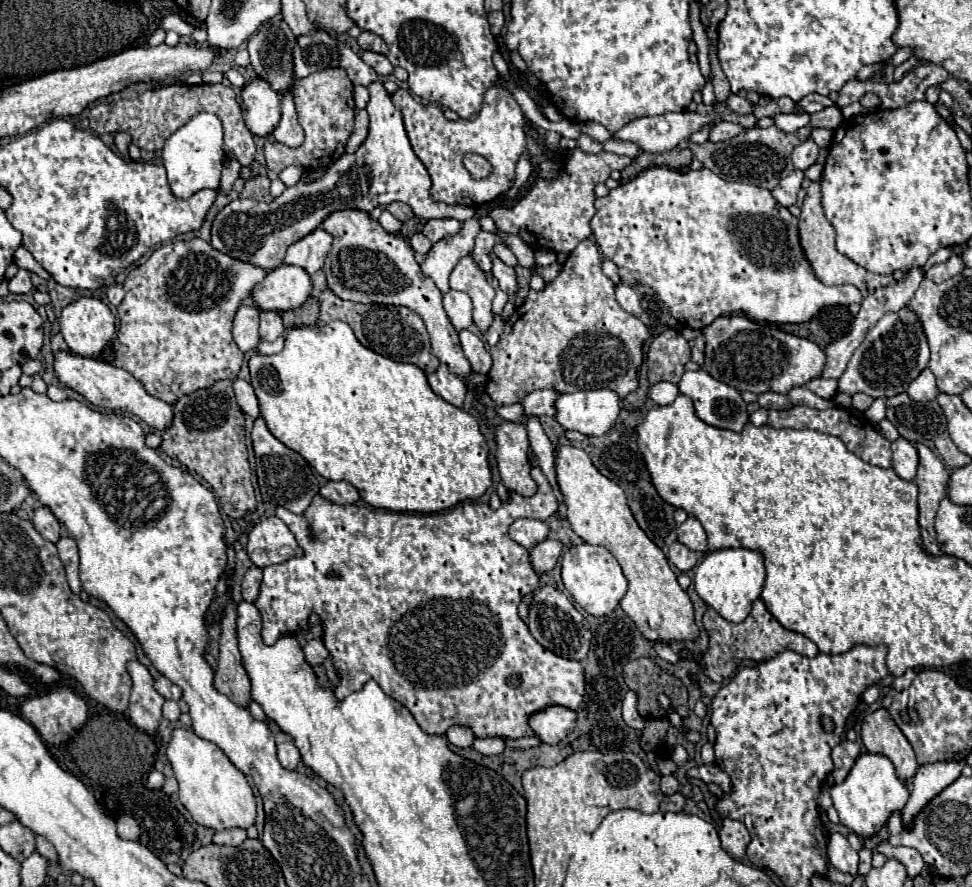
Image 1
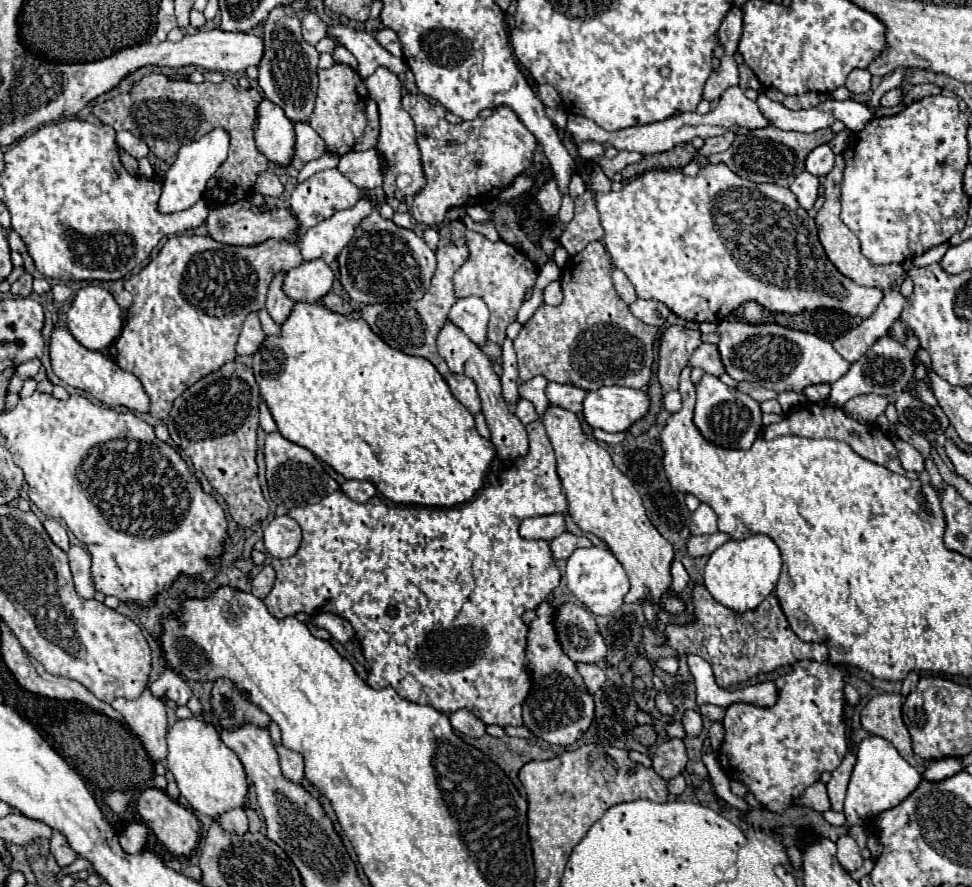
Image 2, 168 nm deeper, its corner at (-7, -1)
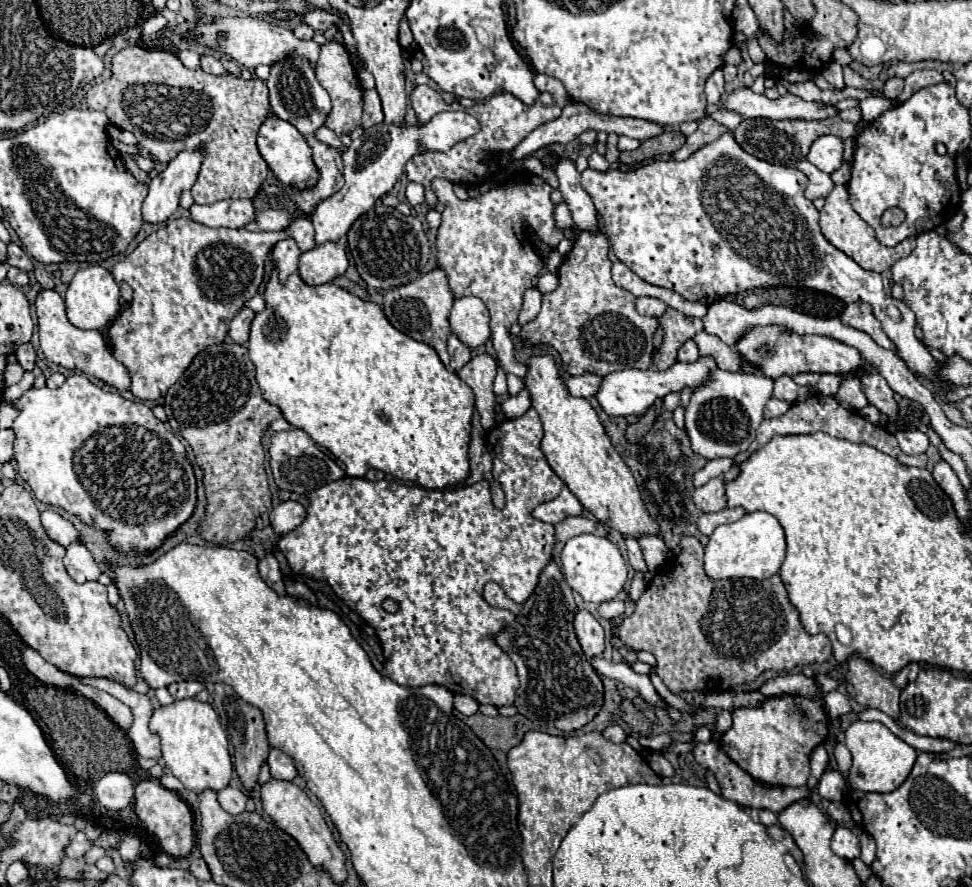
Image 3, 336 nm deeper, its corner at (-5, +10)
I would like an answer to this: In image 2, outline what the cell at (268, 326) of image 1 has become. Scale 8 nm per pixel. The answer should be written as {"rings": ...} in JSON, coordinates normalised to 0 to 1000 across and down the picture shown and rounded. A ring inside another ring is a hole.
{"rings":[[[287,308],[281,317],[279,317],[279,324],[275,328],[275,339],[273,339],[273,348],[275,353],[279,355],[279,360],[285,364],[285,366],[291,366],[293,360],[297,357],[299,348],[303,346],[303,342],[299,337],[293,335],[291,326],[289,326],[289,317],[291,317],[293,308]]]}

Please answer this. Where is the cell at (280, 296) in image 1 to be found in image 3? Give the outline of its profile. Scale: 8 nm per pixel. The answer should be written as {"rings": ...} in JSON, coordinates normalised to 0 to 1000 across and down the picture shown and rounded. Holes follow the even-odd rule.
{"rings":[[[334,273],[310,286],[308,309],[316,320],[328,322],[351,311],[357,304],[357,300],[359,291],[355,277],[351,277],[349,273]]]}

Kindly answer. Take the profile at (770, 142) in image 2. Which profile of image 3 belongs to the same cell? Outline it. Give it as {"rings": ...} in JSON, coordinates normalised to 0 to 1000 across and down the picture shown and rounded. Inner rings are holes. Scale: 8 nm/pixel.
{"rings":[[[857,131],[853,135],[791,135],[791,133],[766,133],[758,144],[756,144],[756,158],[766,167],[766,171],[777,174],[779,178],[785,178],[789,183],[797,185],[810,185],[818,187],[820,183],[828,180],[834,162],[847,153],[847,151],[857,151],[865,158],[876,156],[880,151],[880,140],[869,138],[863,131]]]}

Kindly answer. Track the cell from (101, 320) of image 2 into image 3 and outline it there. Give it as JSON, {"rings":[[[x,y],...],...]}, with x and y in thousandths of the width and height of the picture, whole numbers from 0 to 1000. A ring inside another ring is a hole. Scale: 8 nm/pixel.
{"rings":[[[90,300],[83,302],[67,331],[67,343],[69,343],[69,359],[75,368],[83,370],[83,372],[106,372],[112,368],[112,363],[123,352],[124,345],[122,320],[116,316],[116,309],[112,304],[108,304],[106,300]]]}

